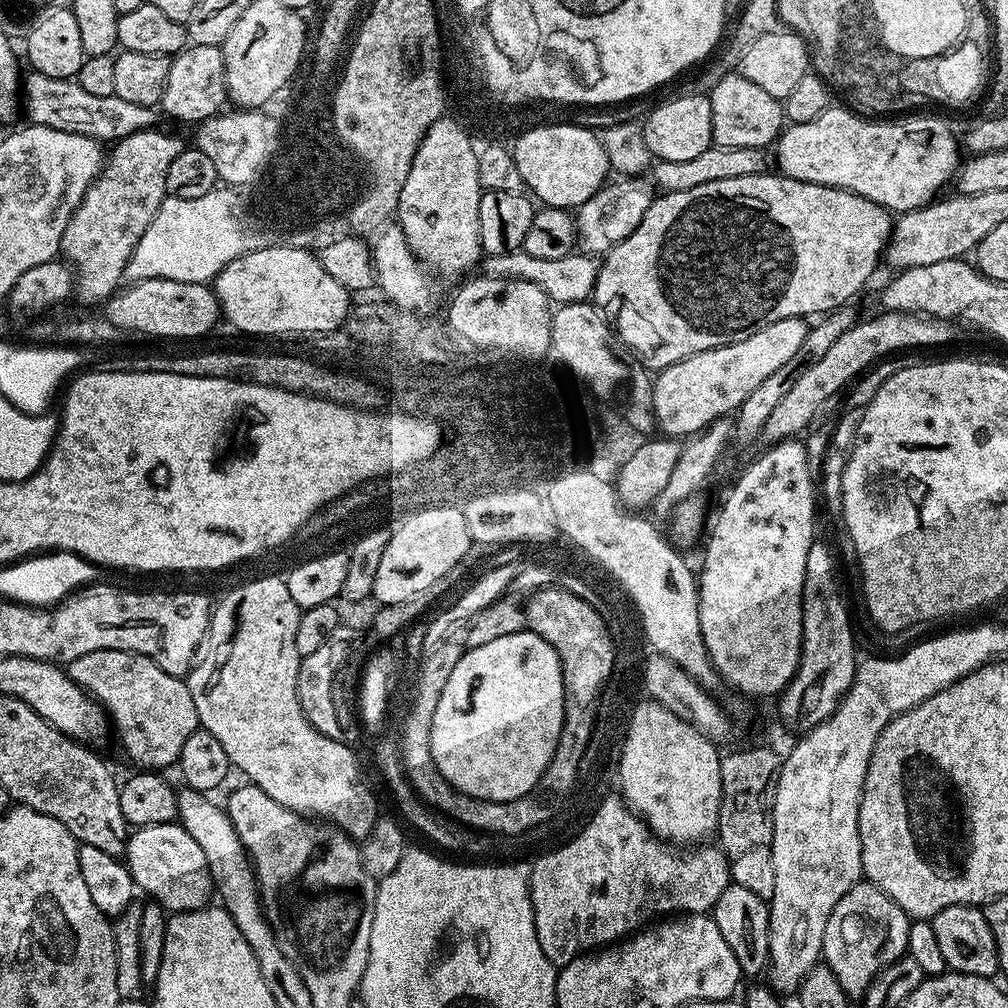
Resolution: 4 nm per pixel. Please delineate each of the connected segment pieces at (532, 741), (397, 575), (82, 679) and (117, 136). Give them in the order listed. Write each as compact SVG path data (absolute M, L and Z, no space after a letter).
M523 630L506 634L505 637L488 640L485 645L477 648L468 648L458 658L458 666L450 670L450 678L446 678L446 687L442 689L442 698L438 698L438 706L434 710L434 718L430 726L430 754L434 758L434 766L460 792L468 796L482 800L523 800L529 795L532 787L536 788L540 783L547 764L554 757L555 747L558 746L559 735L562 732L565 705L563 666L560 664L559 655L538 634Z
M456 506L422 508L405 515L397 524L400 525L395 525L390 542L386 542L386 550L382 550L382 562L372 587L371 599L377 600L380 606L406 602L429 589L443 575L459 569L473 543L466 530L464 513Z
M113 648L94 650L66 666L69 678L99 702L130 759L144 770L168 770L179 761L182 746L200 723L187 683L166 674L150 658Z
M29 71L23 81L22 104L26 112L28 108L27 119L33 124L82 134L101 142L121 140L135 132L157 127L161 123L159 120L162 120L161 113L156 108L137 106L134 102L126 102L126 98L118 98L116 95L97 98L87 90L82 90L82 86L78 86L75 79L46 78L46 74L33 71Z

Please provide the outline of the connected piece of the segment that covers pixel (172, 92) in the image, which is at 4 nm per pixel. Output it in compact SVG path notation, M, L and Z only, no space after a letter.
M192 44L172 57L170 74L166 76L166 86L159 103L165 117L173 116L176 120L185 120L191 126L196 126L201 120L209 120L217 115L227 100L226 66L224 53L219 47Z

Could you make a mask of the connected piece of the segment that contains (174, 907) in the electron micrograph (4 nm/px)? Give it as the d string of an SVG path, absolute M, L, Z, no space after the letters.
M173 822L170 824L151 824L145 828L136 828L128 837L128 851L126 853L126 863L128 869L132 871L132 881L136 883L137 889L144 892L146 897L157 902L169 913L193 912L199 908L205 907L208 900L213 899L214 885L212 875L208 872L208 863L206 854L202 854L202 846L190 838L190 834L184 829L183 824Z

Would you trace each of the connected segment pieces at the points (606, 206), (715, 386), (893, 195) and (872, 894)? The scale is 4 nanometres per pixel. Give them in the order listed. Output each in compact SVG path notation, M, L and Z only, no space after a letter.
M618 178L616 182L605 183L594 195L575 209L574 231L575 247L584 254L606 254L618 242L622 242L634 230L638 230L638 222L646 218L646 210L650 210L654 199L654 188L644 178Z
M799 316L782 318L738 342L687 356L669 368L659 369L651 393L659 431L668 438L692 438L716 420L735 413L769 374L798 351L809 327L809 321Z
M830 106L818 114L818 118L810 118L810 122L801 124L789 123L781 131L774 144L779 175L853 192L870 202L883 204L892 214L909 212L929 203L939 193L936 191L955 177L962 155L956 145L956 136L946 121L936 116L912 116L916 114L904 114L899 118L865 118L851 107L843 107Z
M867 882L853 886L842 902L834 906L830 922L826 922L822 960L830 970L834 970L847 996L863 996L864 991L871 986L872 979L883 968L907 953L909 923L910 917L889 896L882 894L878 886Z

